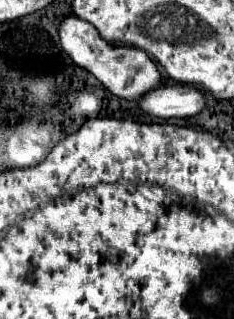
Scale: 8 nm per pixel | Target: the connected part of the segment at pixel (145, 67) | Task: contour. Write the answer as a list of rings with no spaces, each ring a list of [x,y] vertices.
[[[64,17],[58,25],[58,35],[60,35],[62,49],[72,57],[72,61],[84,67],[86,71],[90,71],[116,97],[134,101],[134,99],[140,99],[142,93],[160,85],[160,71],[146,53],[134,47],[116,47],[102,41],[96,29],[78,17]]]

